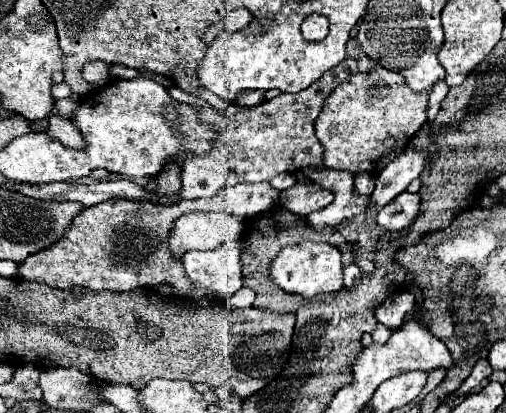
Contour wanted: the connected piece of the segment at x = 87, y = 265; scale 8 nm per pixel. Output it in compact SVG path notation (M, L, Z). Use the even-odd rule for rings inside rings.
M268 182L260 184L240 184L234 188L222 188L210 198L200 198L200 200L180 200L178 204L172 206L162 206L162 204L152 204L146 200L128 200L128 198L118 198L110 202L100 202L94 206L84 208L72 224L66 228L64 236L56 242L56 246L50 246L48 250L40 250L38 254L32 254L26 258L26 262L18 264L18 276L30 282L42 282L48 284L50 288L62 288L62 290L112 290L112 292L130 292L134 288L142 286L158 286L158 284L170 284L180 288L182 292L192 290L192 282L186 278L182 262L176 262L168 250L168 236L174 226L174 222L186 214L186 212L226 212L234 214L240 218L250 218L260 212L270 210L280 198L280 192L274 190Z

